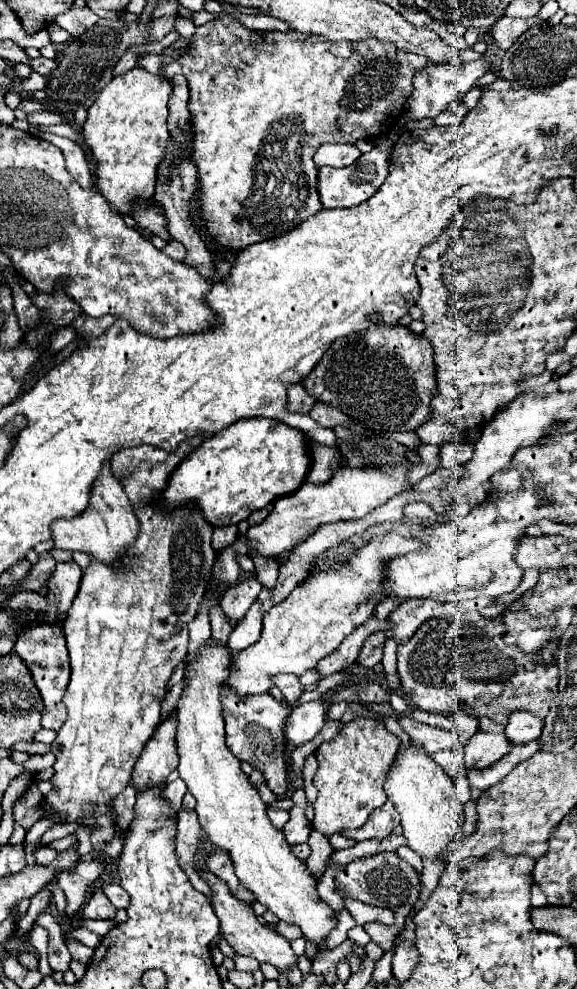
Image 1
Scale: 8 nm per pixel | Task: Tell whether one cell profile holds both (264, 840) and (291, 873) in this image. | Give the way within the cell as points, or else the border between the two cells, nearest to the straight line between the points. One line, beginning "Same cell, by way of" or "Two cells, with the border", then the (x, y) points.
Same cell, by way of (275, 857)

